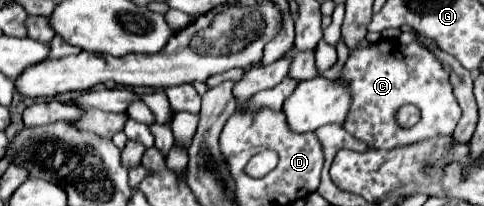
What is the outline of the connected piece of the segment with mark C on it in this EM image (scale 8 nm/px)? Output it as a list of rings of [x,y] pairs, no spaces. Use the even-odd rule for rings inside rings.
[[[383,38],[375,44],[357,48],[351,52],[341,72],[341,78],[351,86],[353,100],[343,128],[357,140],[363,140],[369,148],[383,150],[409,146],[437,136],[451,136],[461,118],[461,108],[447,76],[443,64],[417,42],[403,44],[397,38]],[[403,104],[417,104],[421,110],[421,120],[409,130],[399,128],[393,118]]]

